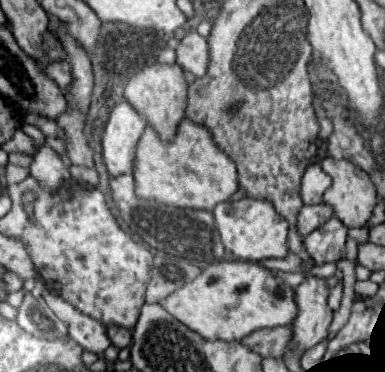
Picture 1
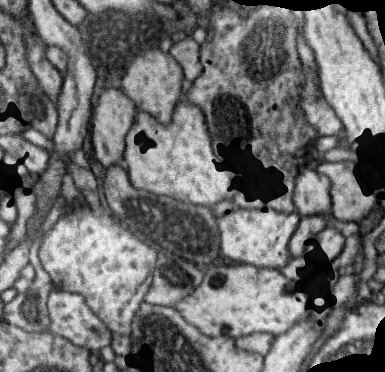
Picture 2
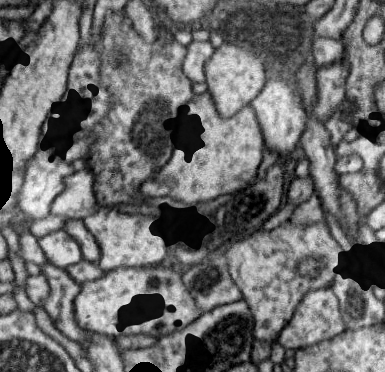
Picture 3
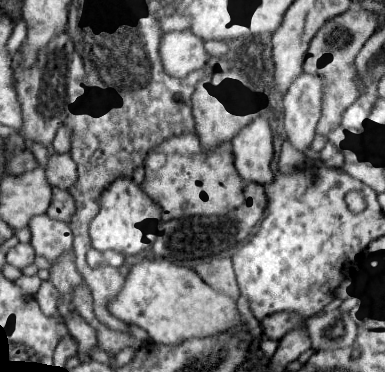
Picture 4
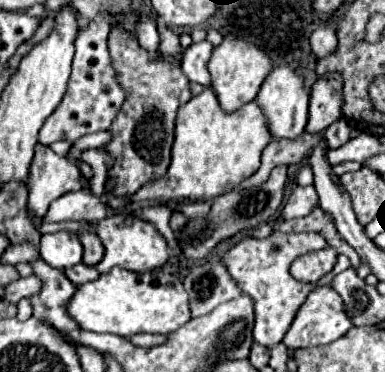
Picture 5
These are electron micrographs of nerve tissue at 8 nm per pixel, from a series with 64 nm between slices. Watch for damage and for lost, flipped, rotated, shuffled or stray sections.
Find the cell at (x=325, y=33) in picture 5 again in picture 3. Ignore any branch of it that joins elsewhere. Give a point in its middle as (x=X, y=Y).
(x=326, y=50)

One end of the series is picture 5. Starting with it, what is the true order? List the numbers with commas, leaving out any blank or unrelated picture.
5, 3, 2, 1, 4

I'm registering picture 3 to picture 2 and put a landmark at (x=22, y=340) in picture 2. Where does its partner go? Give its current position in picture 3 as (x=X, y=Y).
(x=362, y=340)

